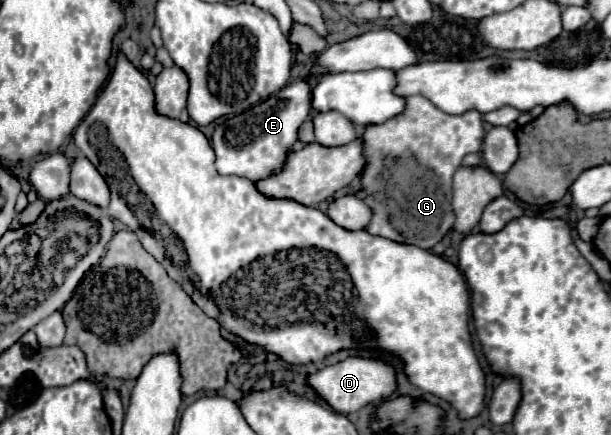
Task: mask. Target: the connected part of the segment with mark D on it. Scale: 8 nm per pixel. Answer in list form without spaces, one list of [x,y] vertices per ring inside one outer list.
[[[347,357],[331,367],[325,367],[307,377],[309,385],[337,411],[337,413],[353,413],[367,405],[389,399],[397,391],[397,373],[395,367],[383,359],[367,359],[367,357]]]

